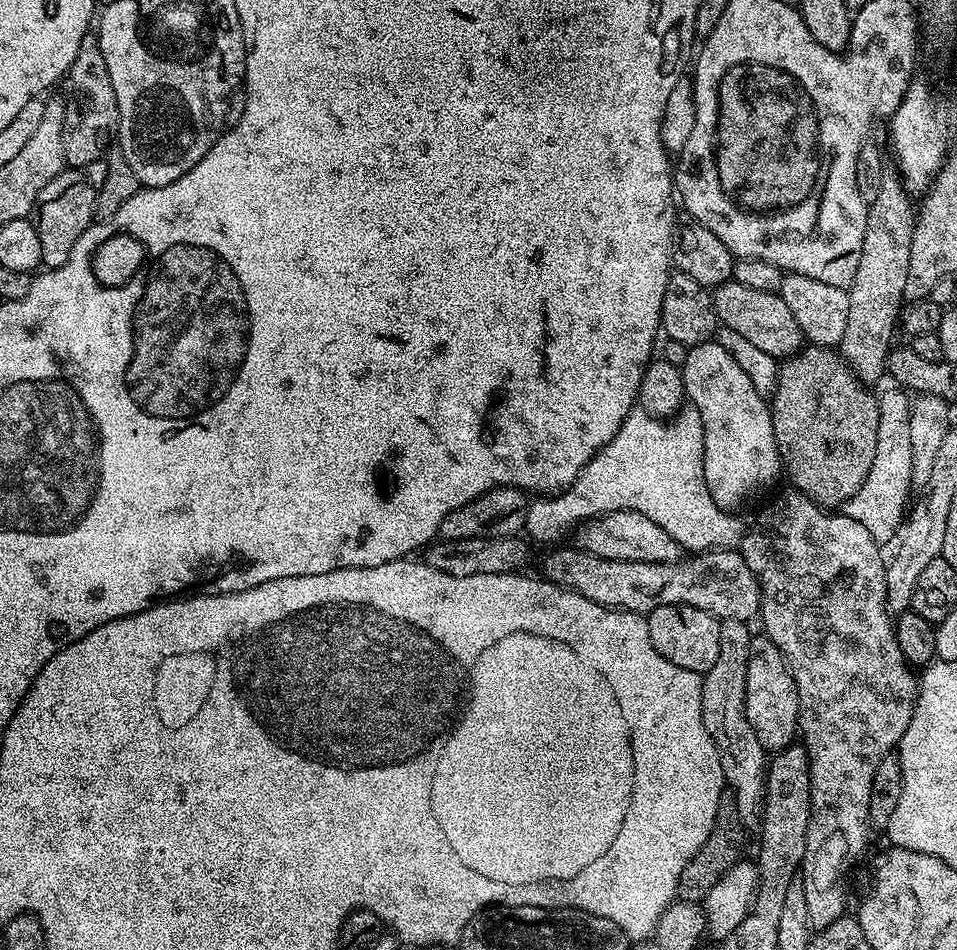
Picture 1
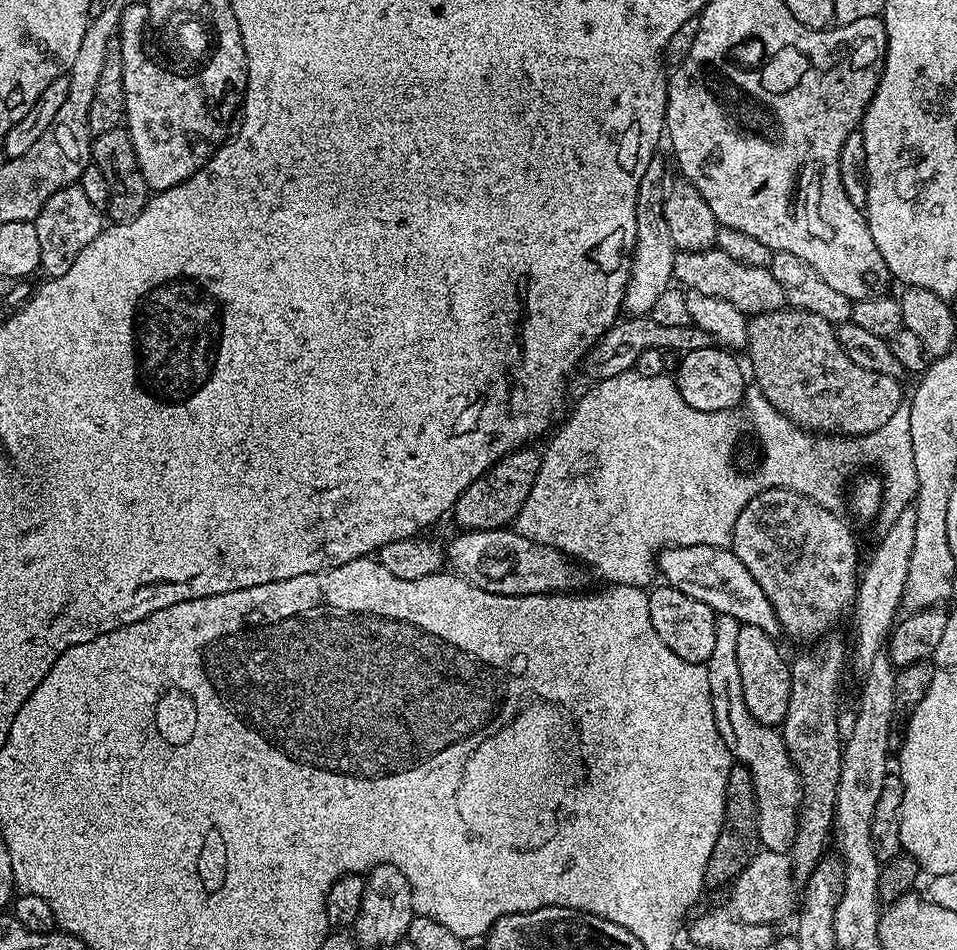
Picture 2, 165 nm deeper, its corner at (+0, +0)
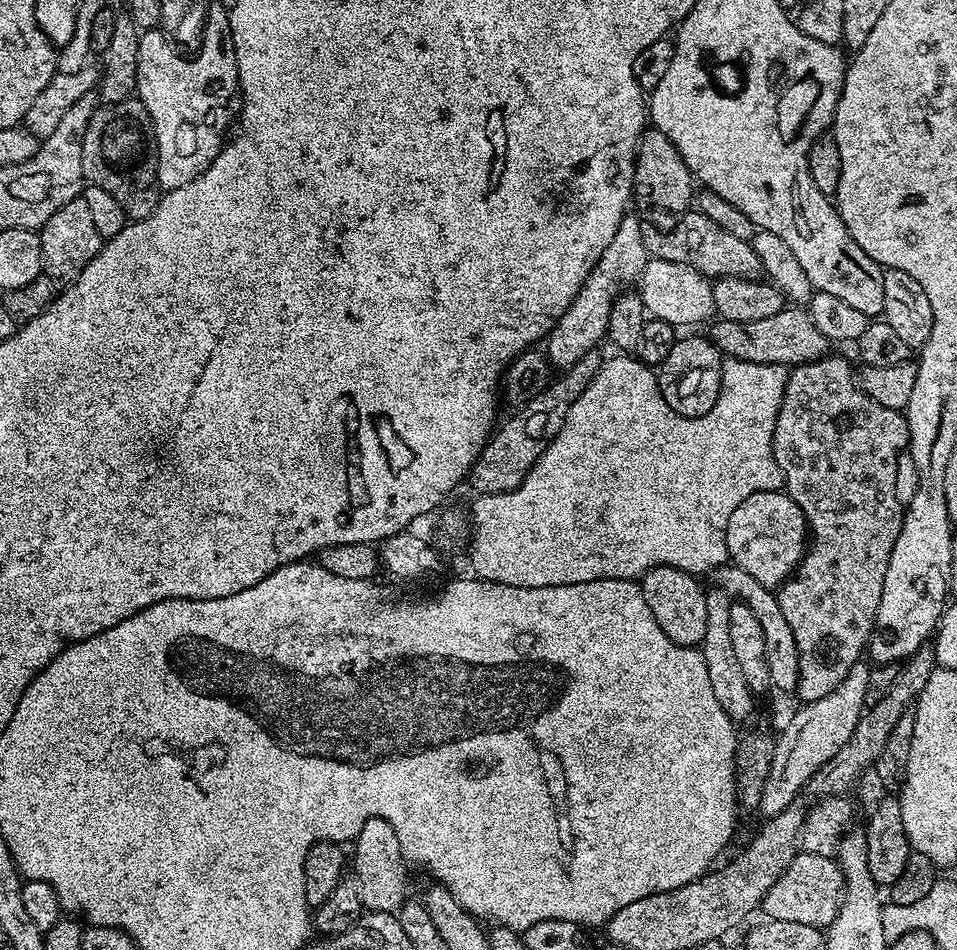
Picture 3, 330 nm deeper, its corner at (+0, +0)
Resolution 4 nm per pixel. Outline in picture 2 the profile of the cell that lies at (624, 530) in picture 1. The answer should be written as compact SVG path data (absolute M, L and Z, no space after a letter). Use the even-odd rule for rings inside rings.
M705 544L664 548L656 557L656 566L667 587L682 590L682 594L690 594L690 598L698 598L698 602L706 602L713 612L734 618L741 625L758 626L758 630L766 630L771 636L781 635L782 625L778 622L778 614L774 614L774 606L770 606L770 598L762 594L762 586L754 582L750 570L742 566L731 548Z

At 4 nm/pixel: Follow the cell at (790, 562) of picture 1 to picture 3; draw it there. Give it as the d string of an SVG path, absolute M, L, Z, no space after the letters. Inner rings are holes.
M783 490L750 494L750 498L730 514L730 522L726 522L729 561L746 570L746 574L762 586L773 590L779 589L799 568L809 543L810 533L802 510Z

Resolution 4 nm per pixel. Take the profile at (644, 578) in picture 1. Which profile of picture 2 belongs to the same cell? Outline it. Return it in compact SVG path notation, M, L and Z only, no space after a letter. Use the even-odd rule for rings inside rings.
M514 528L493 531L461 531L446 546L446 562L460 579L487 593L504 597L562 594L577 588L580 580L573 561L552 547L534 544Z

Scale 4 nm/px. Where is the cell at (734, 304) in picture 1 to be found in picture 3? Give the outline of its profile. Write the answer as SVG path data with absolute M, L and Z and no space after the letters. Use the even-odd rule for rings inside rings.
M689 210L677 220L680 221L665 232L650 222L644 224L642 242L646 242L646 250L651 259L691 266L709 278L737 276L742 280L755 280L763 273L764 267L758 254L754 254L751 243L721 230L716 223L710 222L710 218L706 218L706 214Z

